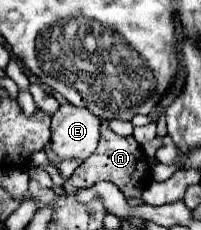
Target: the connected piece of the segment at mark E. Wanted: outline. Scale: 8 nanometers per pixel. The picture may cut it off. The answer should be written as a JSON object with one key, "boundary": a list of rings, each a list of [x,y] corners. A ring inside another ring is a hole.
{"boundary":[[[66,103],[60,105],[59,110],[52,116],[51,120],[51,141],[54,153],[60,159],[86,159],[88,155],[92,155],[92,151],[98,145],[98,135],[100,135],[100,117],[94,117],[85,107],[78,107]]]}

